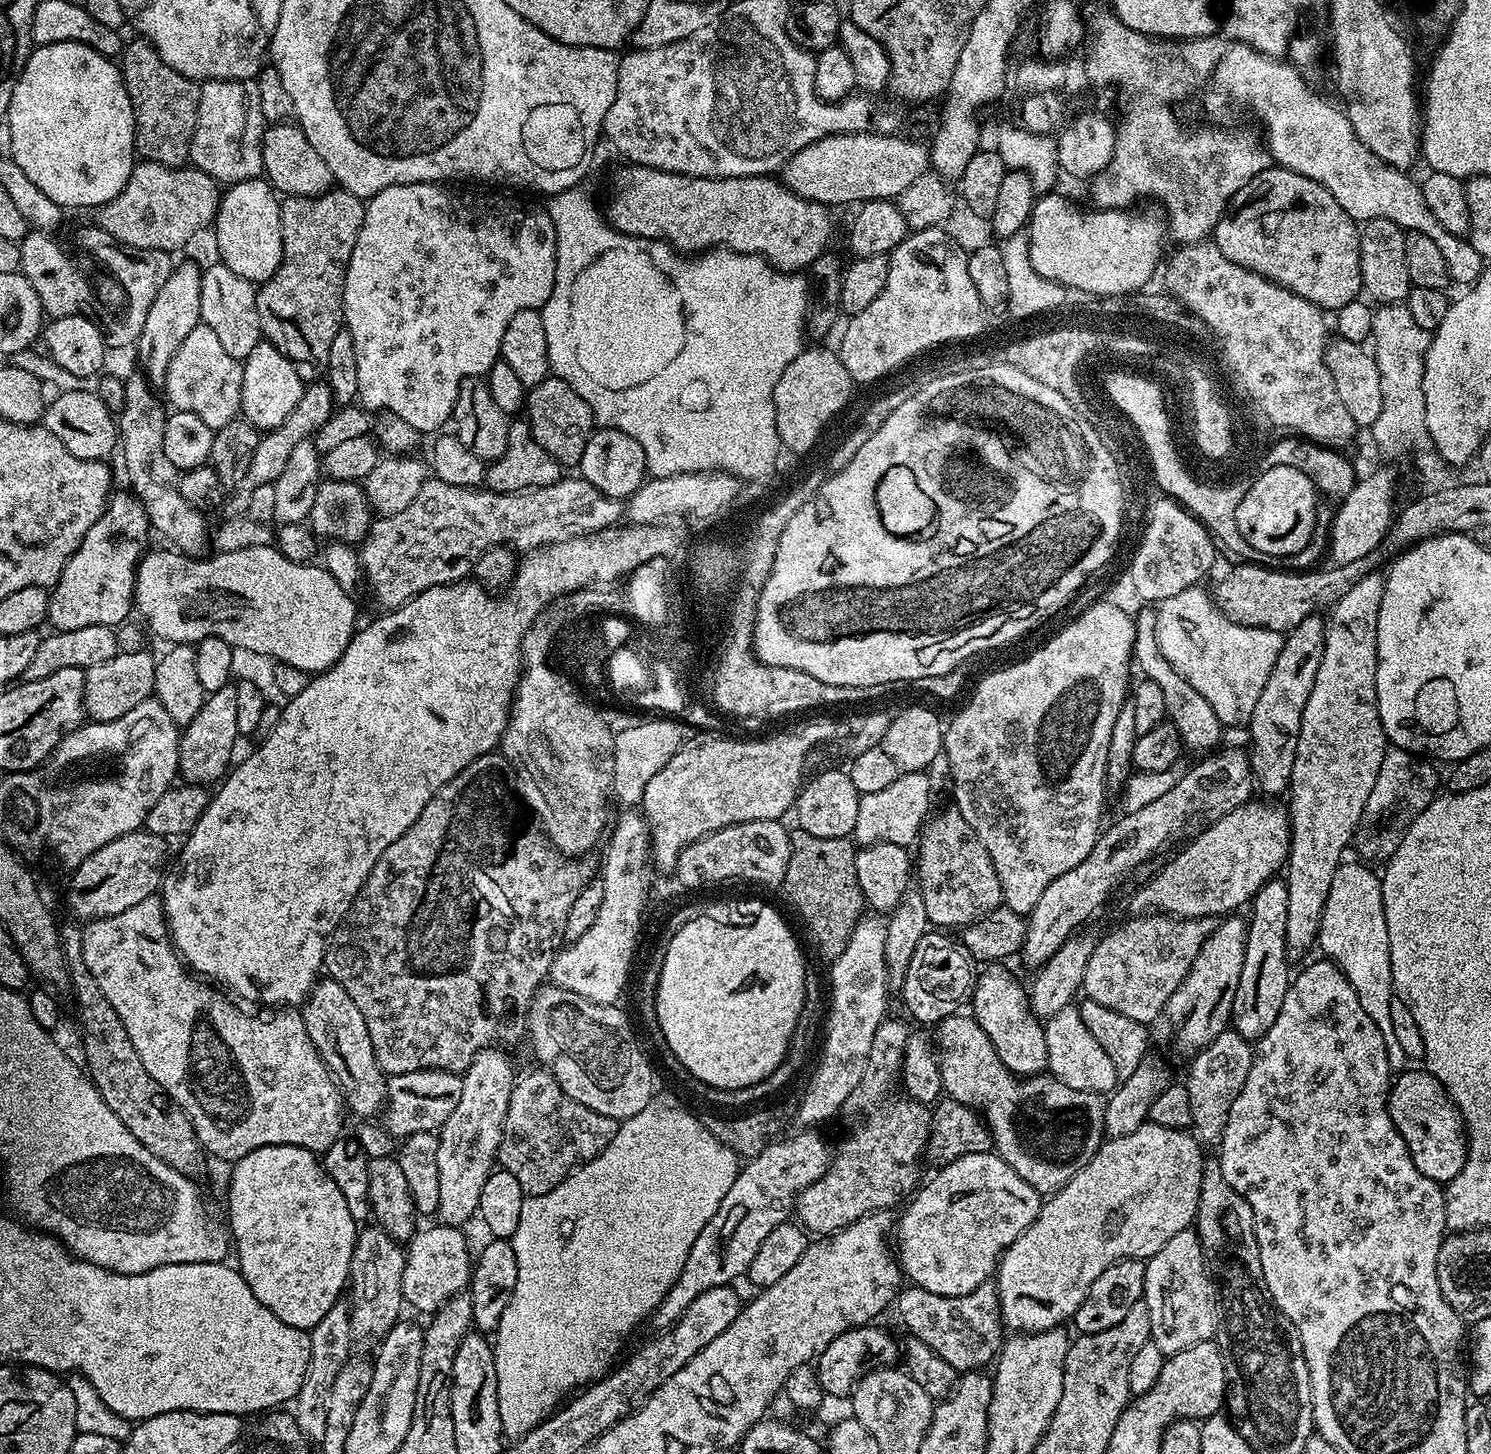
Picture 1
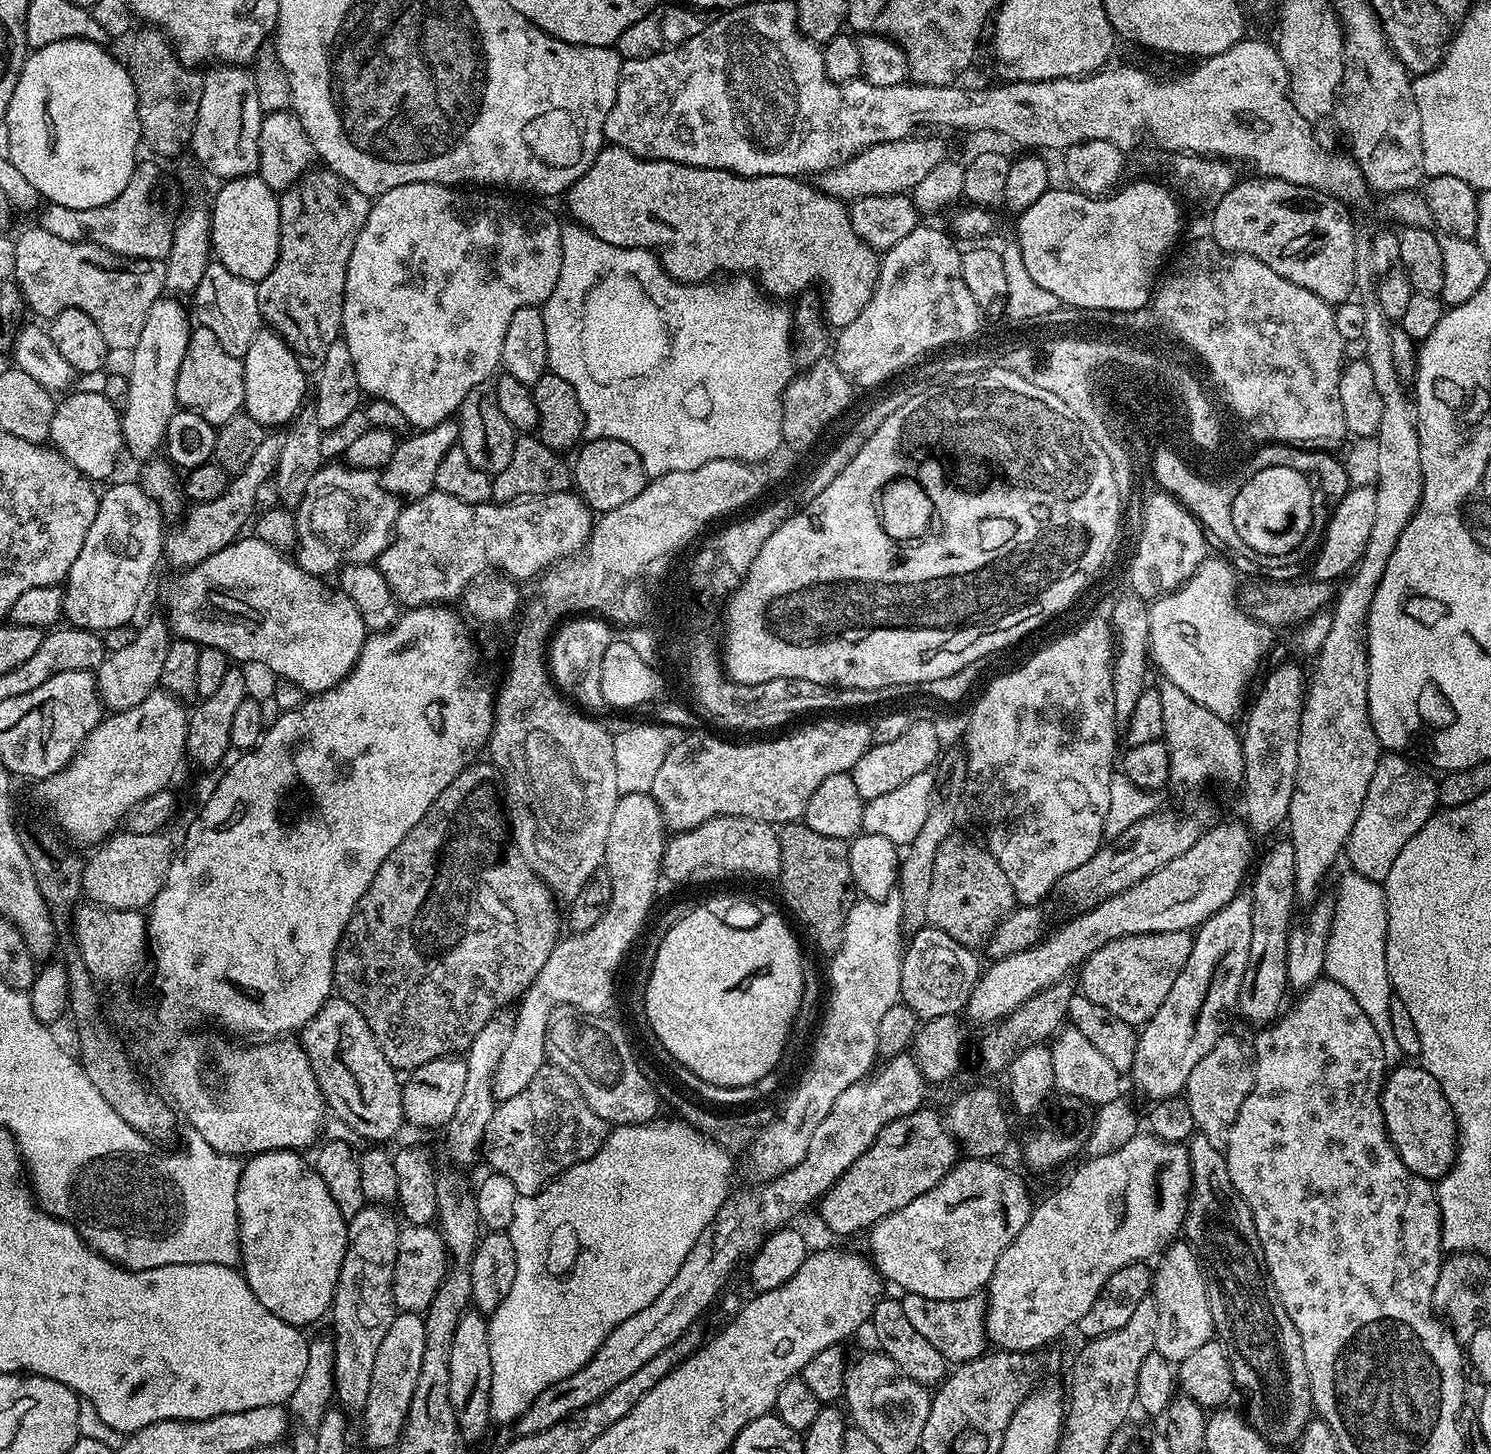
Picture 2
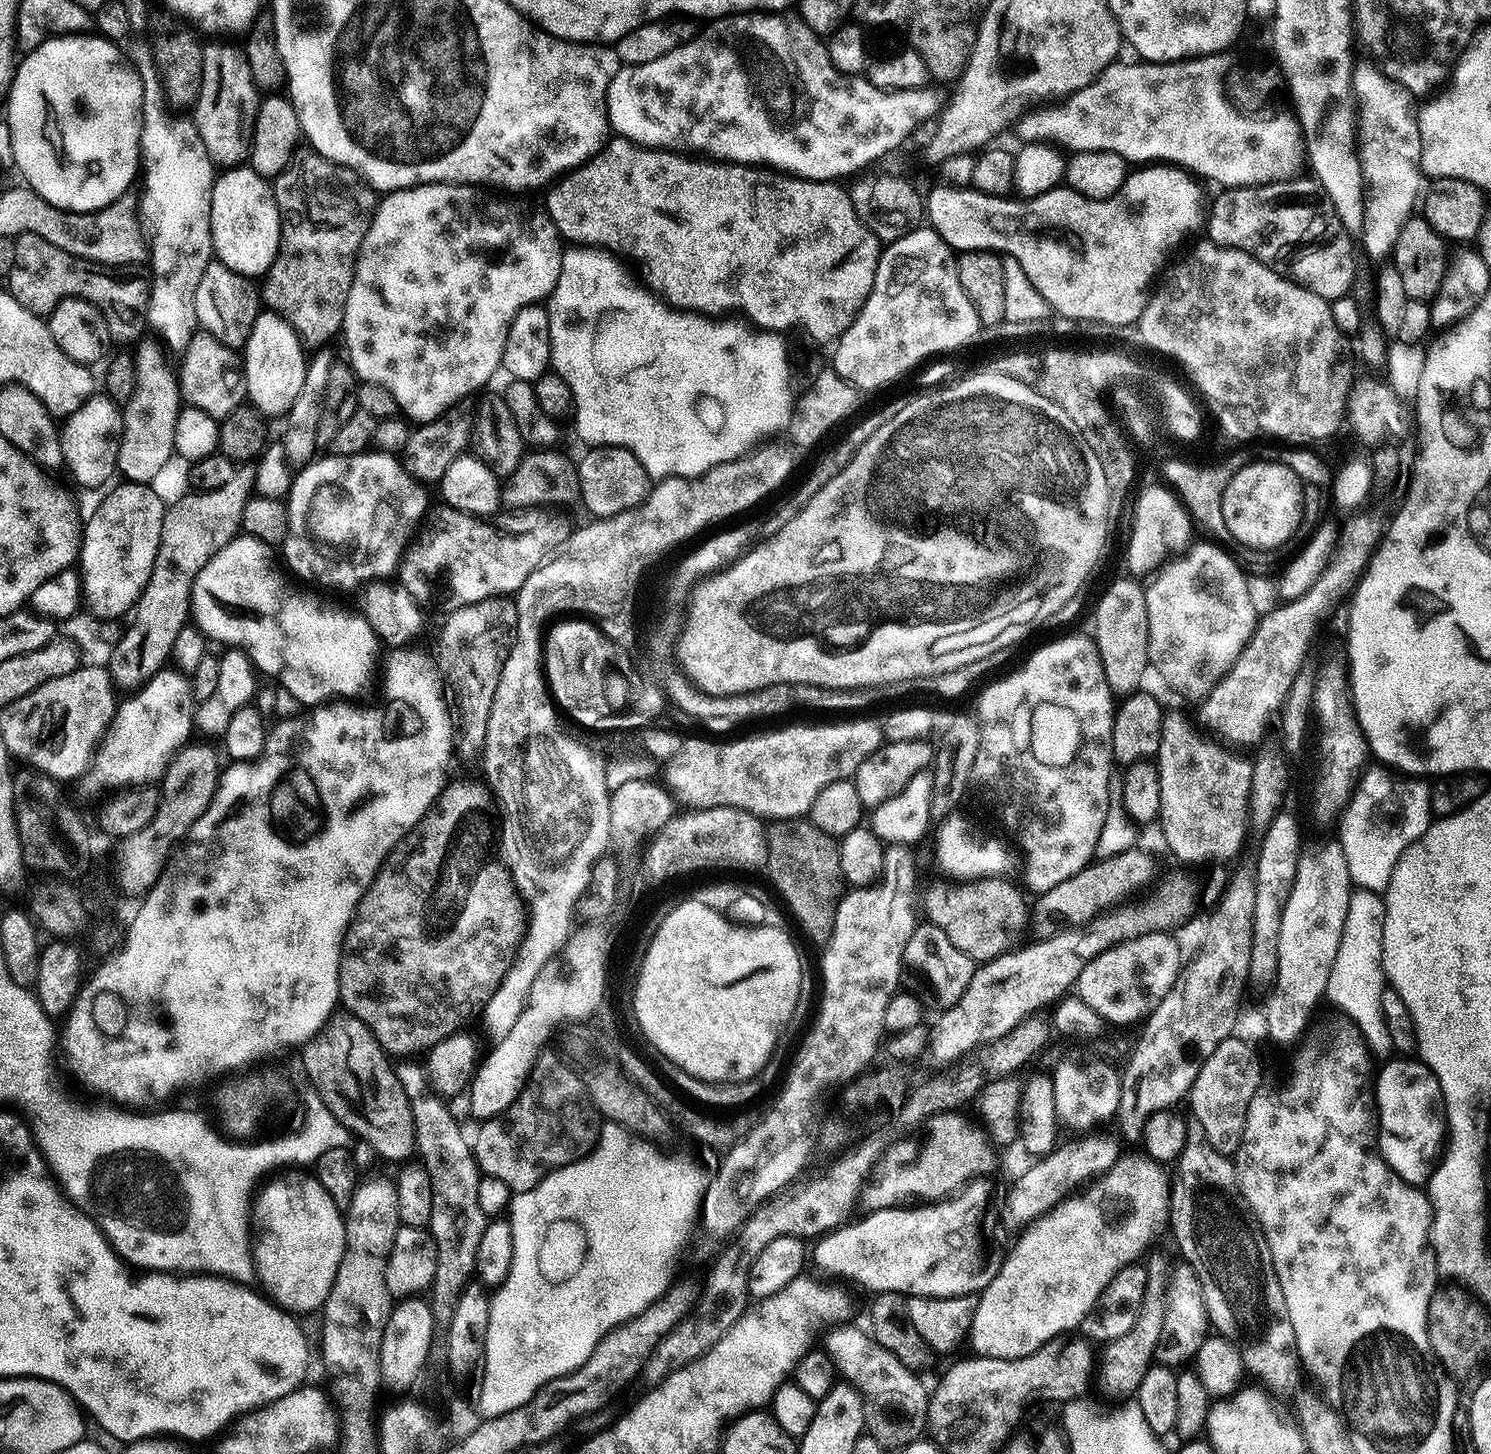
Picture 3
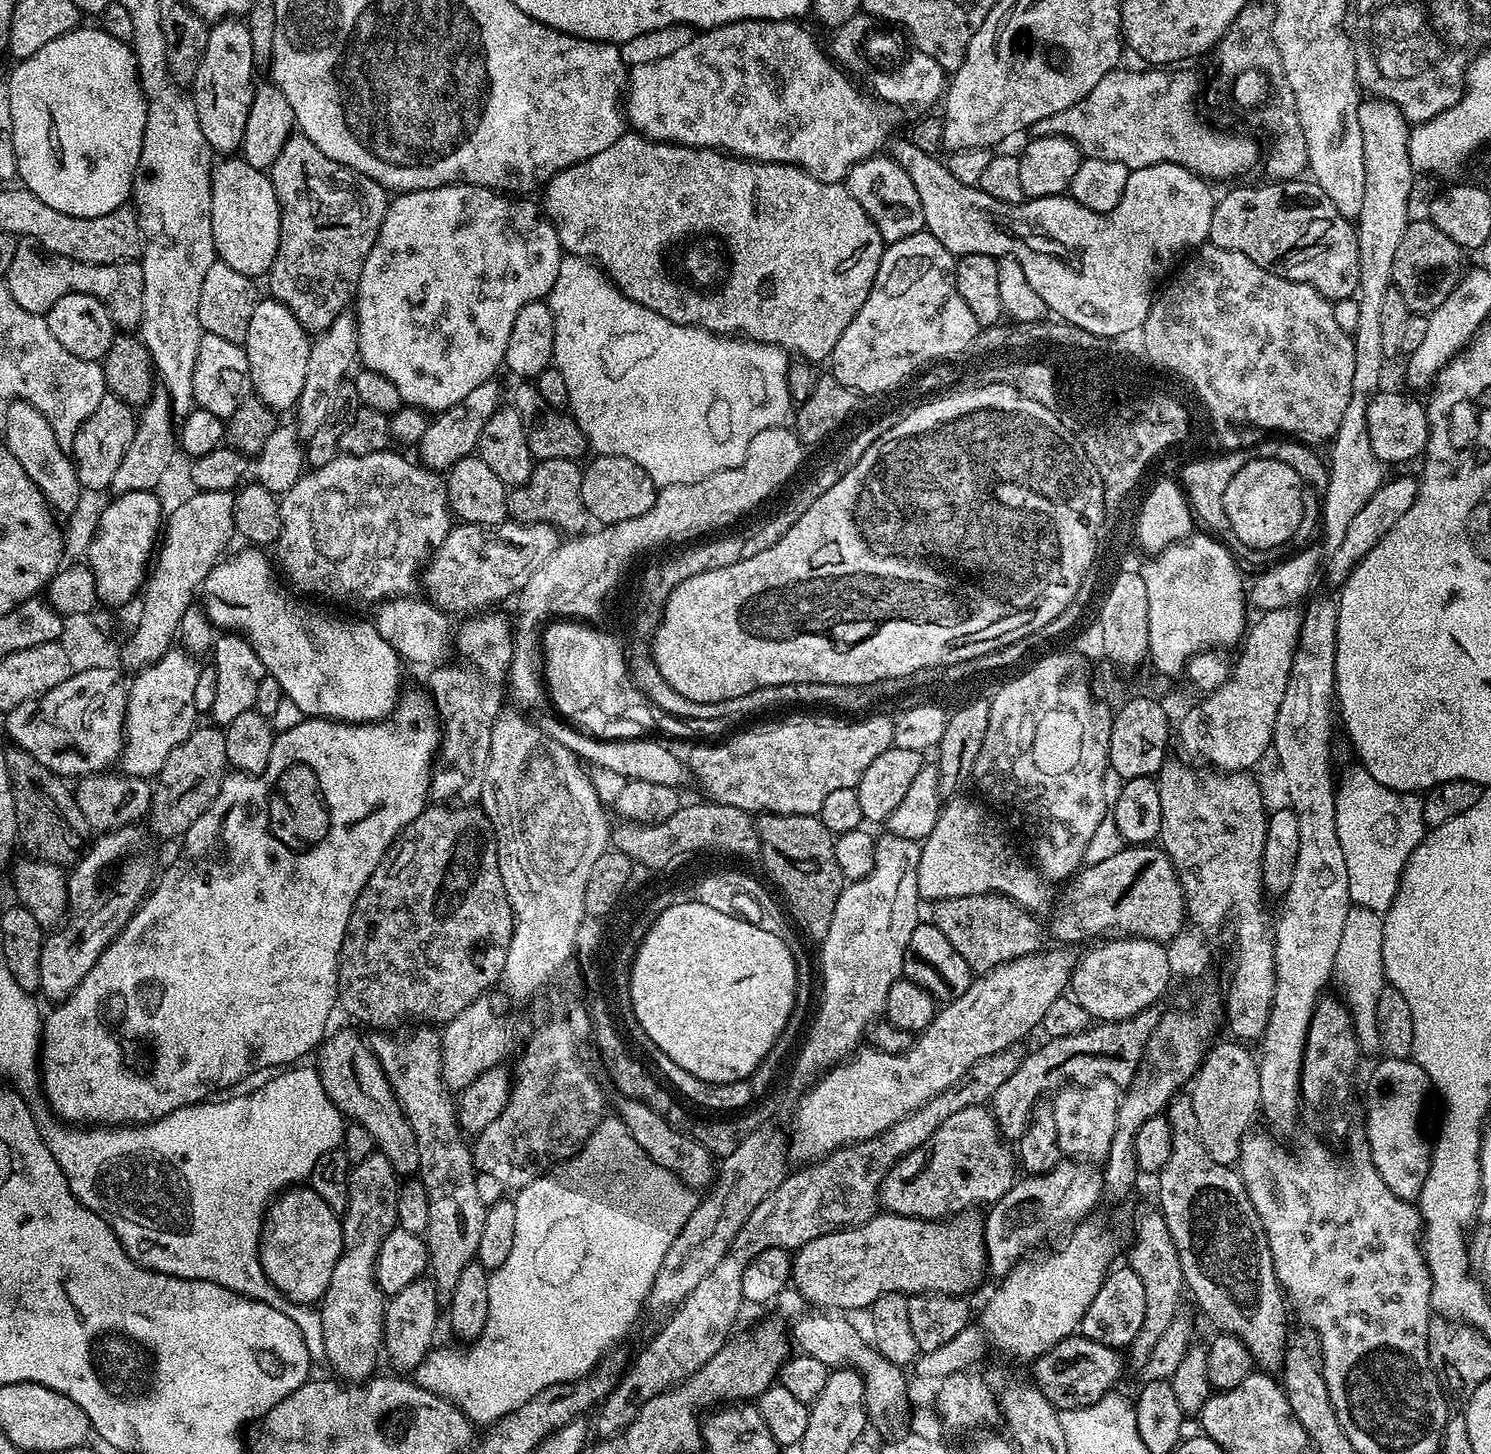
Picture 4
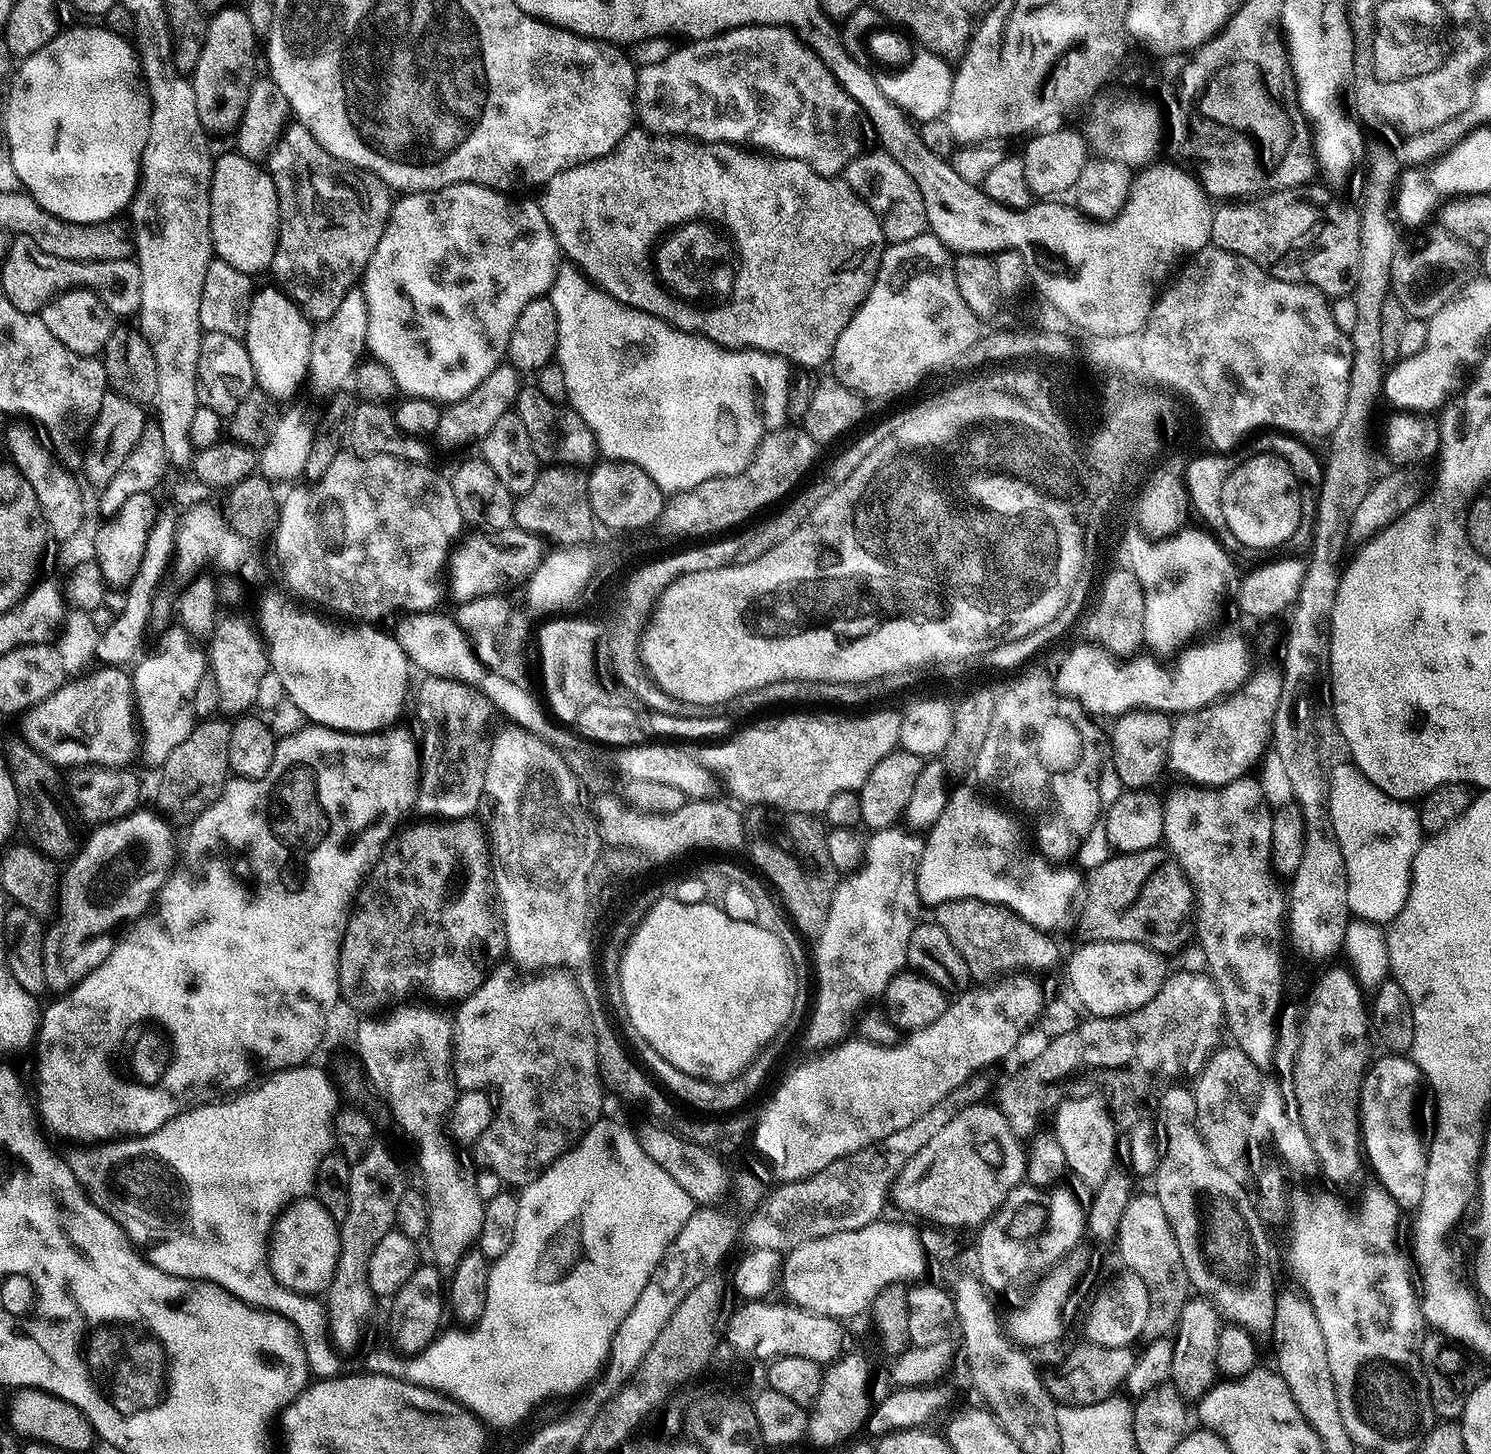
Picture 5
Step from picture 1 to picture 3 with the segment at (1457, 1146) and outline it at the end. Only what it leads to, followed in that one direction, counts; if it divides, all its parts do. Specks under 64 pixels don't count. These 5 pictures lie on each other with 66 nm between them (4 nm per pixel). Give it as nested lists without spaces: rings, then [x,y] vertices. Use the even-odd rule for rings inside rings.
[[[1392,1058],[1381,1068],[1384,1069],[1381,1072],[1379,1069],[1374,1076],[1380,1154],[1407,1184],[1427,1185],[1446,1144],[1446,1121],[1441,1112],[1438,1078],[1434,1078],[1427,1064],[1416,1058]]]

